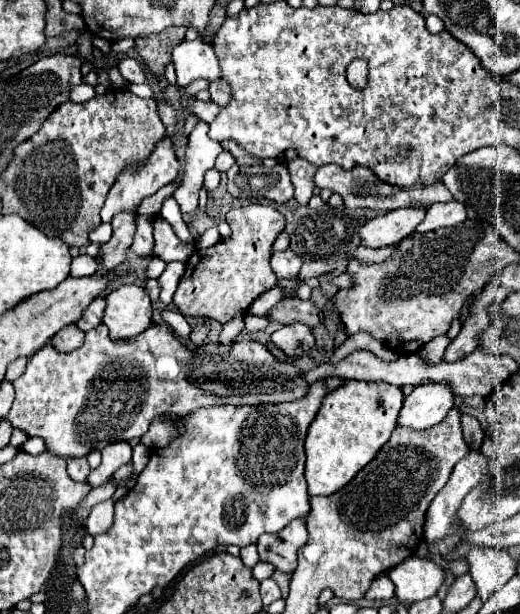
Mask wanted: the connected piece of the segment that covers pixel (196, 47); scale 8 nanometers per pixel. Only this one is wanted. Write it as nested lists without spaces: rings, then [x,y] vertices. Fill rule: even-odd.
[[[202,39],[196,41],[182,41],[172,51],[172,63],[176,67],[178,85],[186,87],[194,79],[218,79],[218,59],[214,55],[214,47],[204,43]]]

